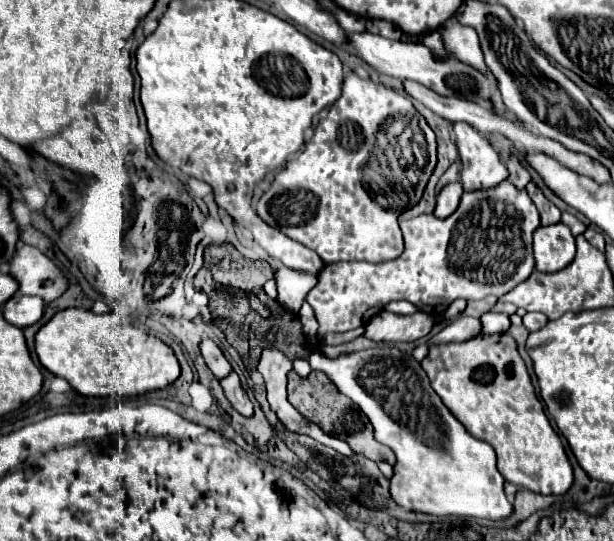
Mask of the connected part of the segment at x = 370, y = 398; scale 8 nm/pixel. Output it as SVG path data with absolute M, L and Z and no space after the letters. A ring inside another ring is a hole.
M391 345L341 355L339 359L329 359L319 351L313 351L309 365L311 369L325 371L343 395L347 395L356 405L361 405L375 429L377 441L393 449L397 463L393 467L393 477L389 479L389 493L399 507L437 517L463 515L489 521L505 521L513 515L513 505L503 489L505 477L497 469L495 451L489 443L469 435L467 429L451 415L439 395L431 389L423 367L411 355L405 355Z

